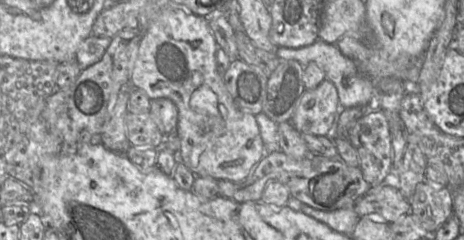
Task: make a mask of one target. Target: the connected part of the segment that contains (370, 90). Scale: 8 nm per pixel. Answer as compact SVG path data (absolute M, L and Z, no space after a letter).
M317 40L313 44L301 48L280 47L277 49L276 54L281 60L295 60L304 67L310 62L316 63L324 70L325 80L331 81L336 87L341 107L349 108L367 105L377 93L375 83L360 71L353 60L344 56L335 44Z

